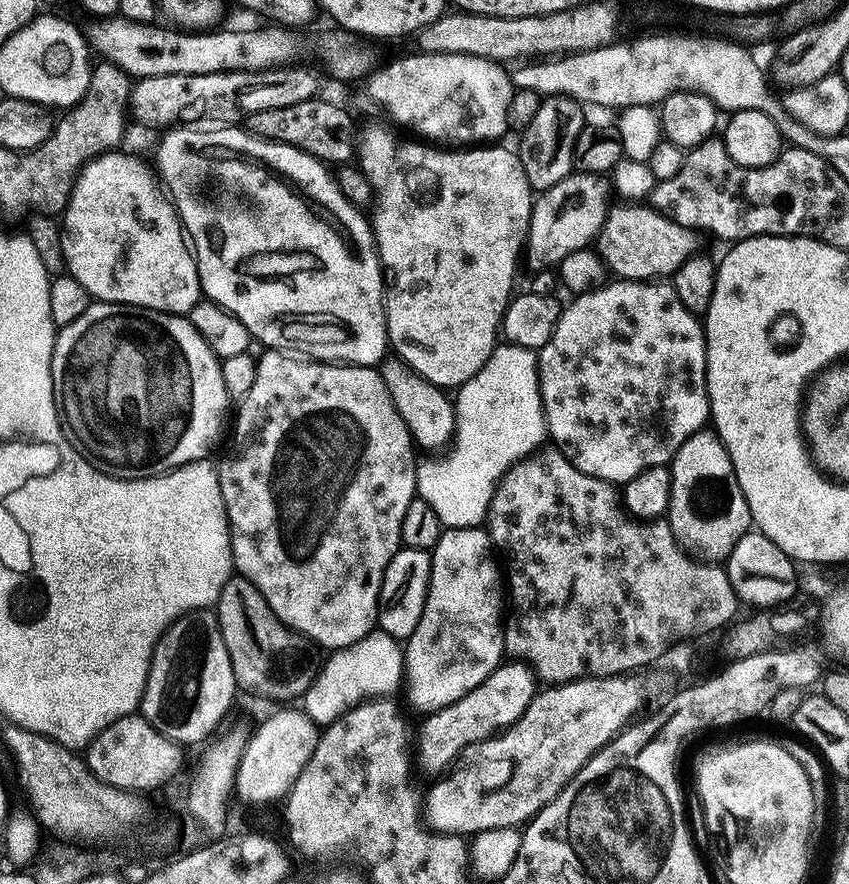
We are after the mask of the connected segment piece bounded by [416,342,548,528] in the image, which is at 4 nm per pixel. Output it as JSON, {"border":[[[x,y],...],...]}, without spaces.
{"border":[[[507,342],[497,343],[486,366],[459,388],[454,396],[456,435],[452,454],[442,464],[416,469],[416,491],[438,514],[444,528],[479,528],[489,519],[492,497],[504,476],[517,464],[527,461],[531,452],[548,436],[544,403],[540,397],[540,365],[533,349]]]}

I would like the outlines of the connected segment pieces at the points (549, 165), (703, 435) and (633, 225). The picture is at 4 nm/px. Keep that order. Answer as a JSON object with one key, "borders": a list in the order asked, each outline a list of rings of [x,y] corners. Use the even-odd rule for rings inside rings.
{"borders":[[[[547,97],[541,101],[538,113],[521,131],[517,155],[520,165],[526,174],[529,187],[534,192],[548,190],[561,179],[569,175],[572,168],[572,148],[576,137],[583,131],[586,121],[582,116],[583,109],[579,103],[566,97]],[[562,135],[562,145],[558,148],[558,137]],[[558,152],[558,160],[554,166],[553,159]]],[[[701,430],[688,436],[686,442],[674,454],[670,465],[672,485],[670,486],[670,502],[666,513],[666,521],[672,532],[681,540],[689,553],[709,562],[723,561],[738,542],[753,527],[750,506],[742,494],[742,486],[738,486],[738,478],[734,474],[734,466],[730,462],[730,454],[720,437],[712,430]]],[[[620,202],[617,208],[607,209],[607,216],[600,228],[600,233],[594,240],[594,248],[602,263],[613,277],[621,280],[638,280],[652,282],[657,278],[668,278],[675,274],[692,256],[697,255],[697,233],[693,229],[674,222],[670,217],[657,212],[655,208],[644,202]]]]}

